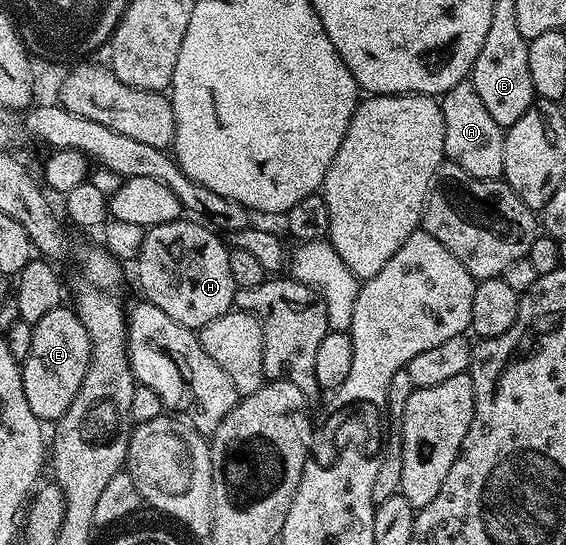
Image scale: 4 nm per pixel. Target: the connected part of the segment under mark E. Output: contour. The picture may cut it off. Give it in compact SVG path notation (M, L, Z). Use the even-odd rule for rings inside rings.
M60 307L43 316L33 327L33 343L29 347L29 355L21 362L25 399L29 399L33 415L37 415L44 423L55 423L65 416L67 408L81 391L90 362L89 331L85 331L85 325L75 314L74 308Z

